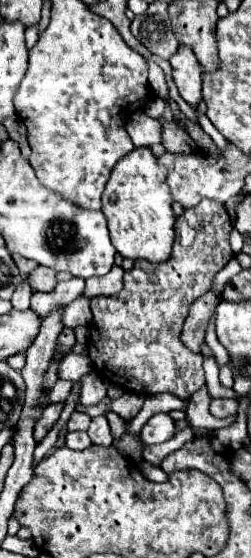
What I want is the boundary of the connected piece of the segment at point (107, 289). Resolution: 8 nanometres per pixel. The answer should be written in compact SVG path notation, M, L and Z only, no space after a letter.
M113 265L113 269L103 275L103 277L91 277L87 279L85 285L85 295L87 297L97 297L97 295L117 295L123 289L123 267Z

